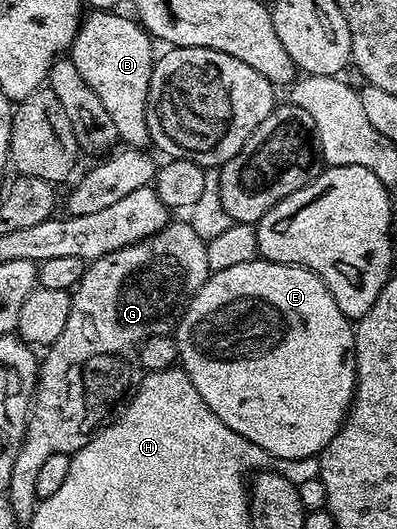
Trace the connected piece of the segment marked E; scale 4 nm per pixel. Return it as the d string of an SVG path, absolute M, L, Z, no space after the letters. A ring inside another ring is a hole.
M257 257L228 269L213 271L184 308L179 323L174 328L176 354L179 366L194 381L194 389L206 401L208 408L219 419L226 421L234 433L242 433L246 441L254 441L273 460L301 459L316 457L324 446L340 432L344 420L348 418L348 408L352 405L352 394L356 392L356 332L353 320L347 319L338 309L338 301L326 289L326 285L312 271L304 267L291 267L288 263L271 263L269 259Z

